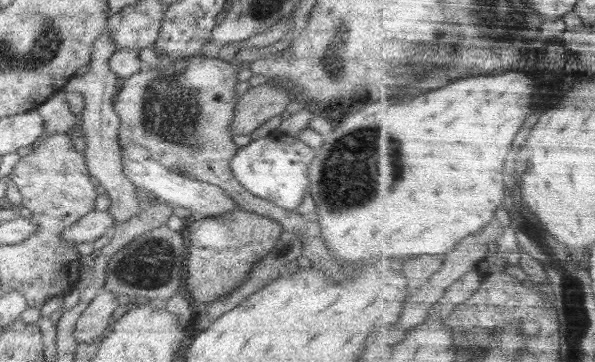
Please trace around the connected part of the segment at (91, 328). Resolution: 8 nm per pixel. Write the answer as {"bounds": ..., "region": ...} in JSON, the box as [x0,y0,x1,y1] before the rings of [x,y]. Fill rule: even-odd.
{"bounds":[75,290,118,345],"region":[[[104,290],[98,293],[75,323],[76,342],[93,345],[96,338],[102,338],[111,326],[112,313],[118,307],[117,296],[114,293]]]}

